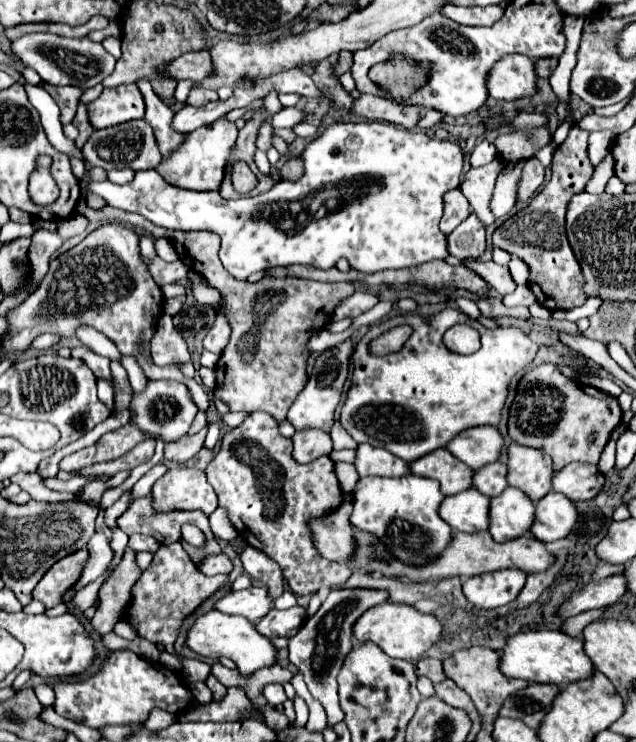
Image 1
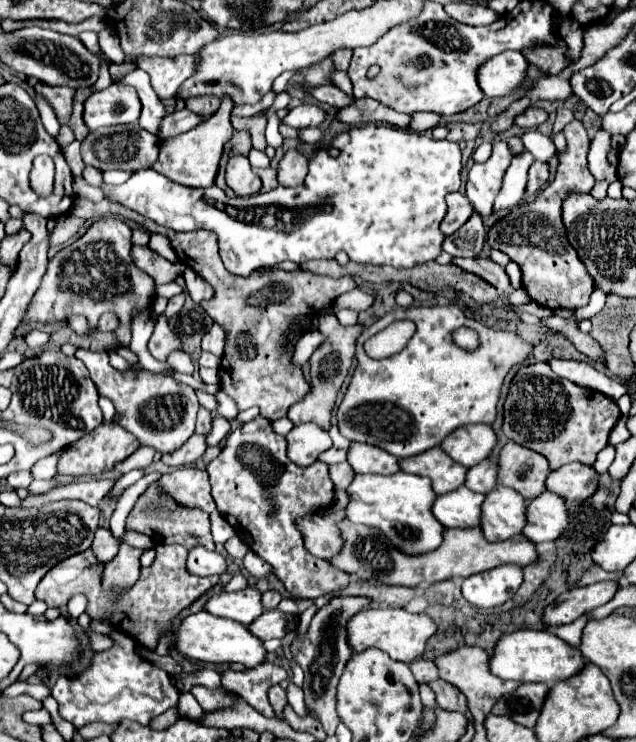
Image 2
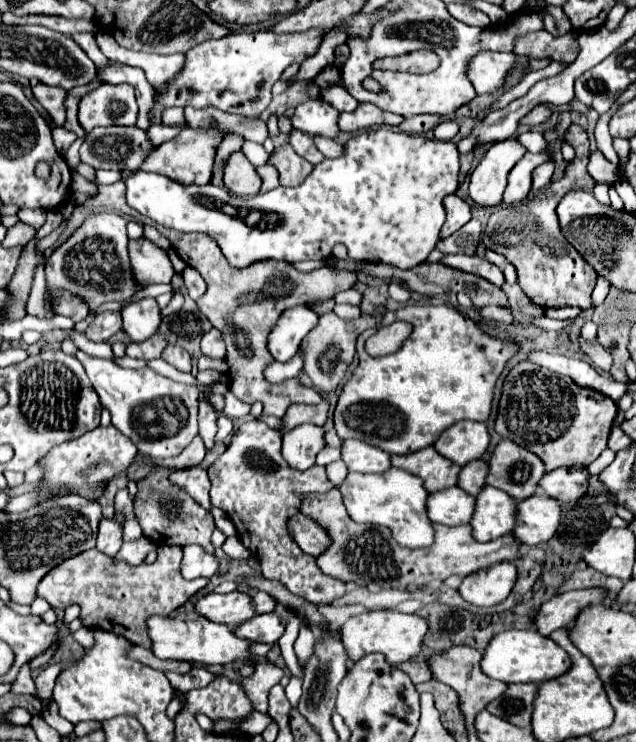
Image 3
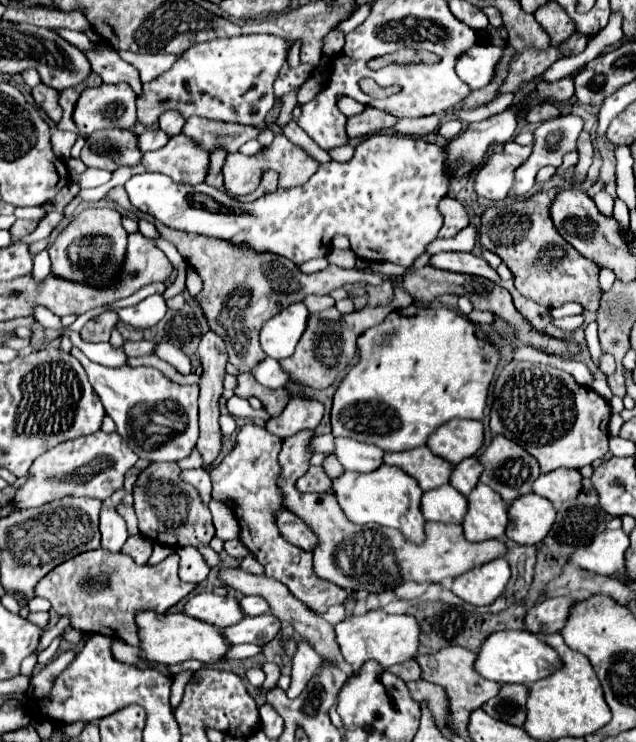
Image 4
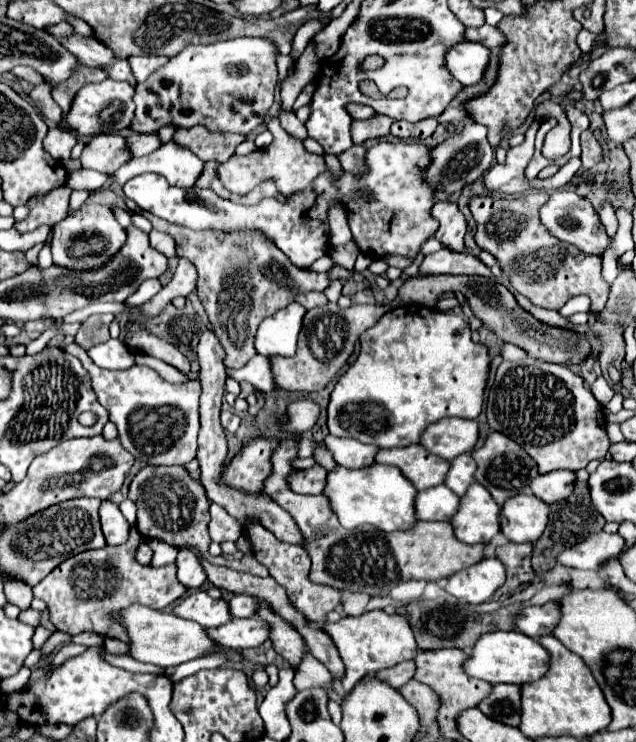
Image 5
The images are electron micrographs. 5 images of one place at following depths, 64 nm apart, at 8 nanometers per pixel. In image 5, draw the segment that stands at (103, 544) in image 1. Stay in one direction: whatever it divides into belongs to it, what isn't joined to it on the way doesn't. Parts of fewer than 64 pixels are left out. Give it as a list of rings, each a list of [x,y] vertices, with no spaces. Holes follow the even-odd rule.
[[[102,500],[100,518],[102,518],[102,532],[104,532],[104,538],[106,538],[106,544],[118,546],[128,538],[130,524],[122,516],[118,504],[114,504],[112,500]]]

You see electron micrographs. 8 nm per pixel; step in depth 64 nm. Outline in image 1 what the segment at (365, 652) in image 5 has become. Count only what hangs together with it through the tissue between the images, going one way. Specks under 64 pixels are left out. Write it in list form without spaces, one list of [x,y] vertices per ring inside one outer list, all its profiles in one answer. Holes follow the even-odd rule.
[[[378,604],[366,610],[354,624],[354,638],[358,642],[374,642],[378,644],[388,656],[402,658],[408,662],[420,660],[420,656],[440,638],[442,626],[432,614],[422,614],[406,604]]]

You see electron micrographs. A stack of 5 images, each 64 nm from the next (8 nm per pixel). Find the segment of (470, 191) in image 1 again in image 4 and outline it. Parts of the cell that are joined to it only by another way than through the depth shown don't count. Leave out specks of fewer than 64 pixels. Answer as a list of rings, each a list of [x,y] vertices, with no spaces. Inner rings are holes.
[[[508,142],[504,154],[492,154],[486,164],[476,172],[476,194],[488,200],[504,200],[514,186],[514,172],[526,162],[532,146],[516,146]]]

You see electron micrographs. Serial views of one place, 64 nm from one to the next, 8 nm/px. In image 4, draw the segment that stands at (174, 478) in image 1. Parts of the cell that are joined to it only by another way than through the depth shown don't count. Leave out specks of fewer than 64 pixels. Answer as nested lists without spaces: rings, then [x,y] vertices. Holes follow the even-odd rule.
[[[198,468],[198,470],[184,470],[182,472],[182,480],[188,480],[192,486],[198,488],[204,504],[210,502],[210,492],[212,492],[212,484],[210,484],[210,476],[204,468]]]

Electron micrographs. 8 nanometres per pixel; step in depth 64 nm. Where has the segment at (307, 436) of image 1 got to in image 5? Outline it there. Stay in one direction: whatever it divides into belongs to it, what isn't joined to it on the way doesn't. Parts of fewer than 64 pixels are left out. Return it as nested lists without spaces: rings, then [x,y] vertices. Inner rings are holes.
[[[280,440],[278,448],[272,452],[270,464],[272,464],[272,472],[270,476],[264,480],[264,494],[268,498],[272,498],[276,504],[280,504],[296,522],[296,526],[302,532],[304,544],[302,548],[308,552],[310,560],[312,560],[312,568],[310,568],[310,582],[316,584],[328,584],[336,590],[348,590],[348,592],[366,592],[368,596],[378,596],[378,594],[388,594],[394,586],[398,586],[400,582],[408,582],[408,580],[440,580],[440,578],[448,578],[452,572],[458,572],[462,568],[468,568],[472,564],[476,564],[478,560],[482,560],[482,548],[480,544],[464,544],[460,540],[456,540],[456,536],[452,536],[452,526],[448,522],[416,522],[412,528],[408,530],[394,530],[394,532],[358,532],[358,530],[346,530],[340,526],[340,522],[336,520],[334,512],[328,508],[328,502],[324,498],[324,494],[318,495],[300,495],[294,494],[288,484],[286,484],[286,476],[288,472],[292,472],[290,468],[290,460],[296,456],[296,440]]]

